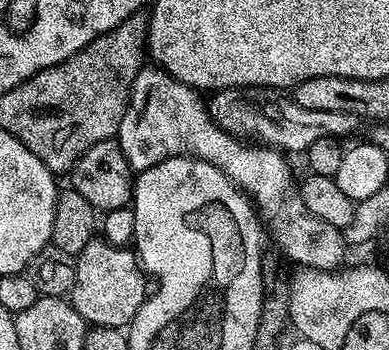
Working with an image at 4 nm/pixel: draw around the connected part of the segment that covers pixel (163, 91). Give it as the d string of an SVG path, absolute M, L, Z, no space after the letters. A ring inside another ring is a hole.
M143 66L140 69L116 137L131 169L139 173L173 156L197 156L219 168L249 196L265 231L274 235L287 261L290 259L294 266L335 271L343 263L341 260L348 252L348 245L339 228L328 226L328 222L306 209L299 185L296 180L294 184L294 176L290 173L290 164L286 161L289 159L276 148L251 146L222 132L210 116L207 101L201 98L195 89L172 78L163 68Z

